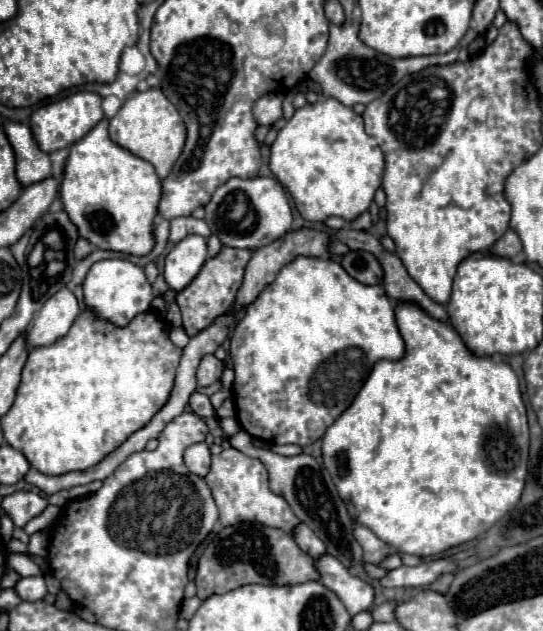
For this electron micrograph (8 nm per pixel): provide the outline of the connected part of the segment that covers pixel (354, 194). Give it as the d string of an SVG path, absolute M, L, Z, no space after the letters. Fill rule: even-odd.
M335 98L305 104L279 130L271 146L271 170L289 190L297 210L309 222L323 222L329 216L355 220L363 214L381 186L385 156L363 128L363 118Z

